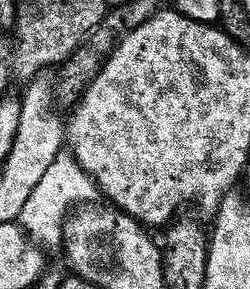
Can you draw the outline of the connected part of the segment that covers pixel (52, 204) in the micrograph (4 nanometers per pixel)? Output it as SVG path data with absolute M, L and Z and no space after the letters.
M61 153L45 169L45 177L37 181L33 193L25 200L25 206L21 208L18 217L18 224L27 232L27 235L40 247L50 249L58 248L63 237L63 221L67 218L73 205L87 205L97 195L97 188L94 179L79 168L79 162L70 153Z

